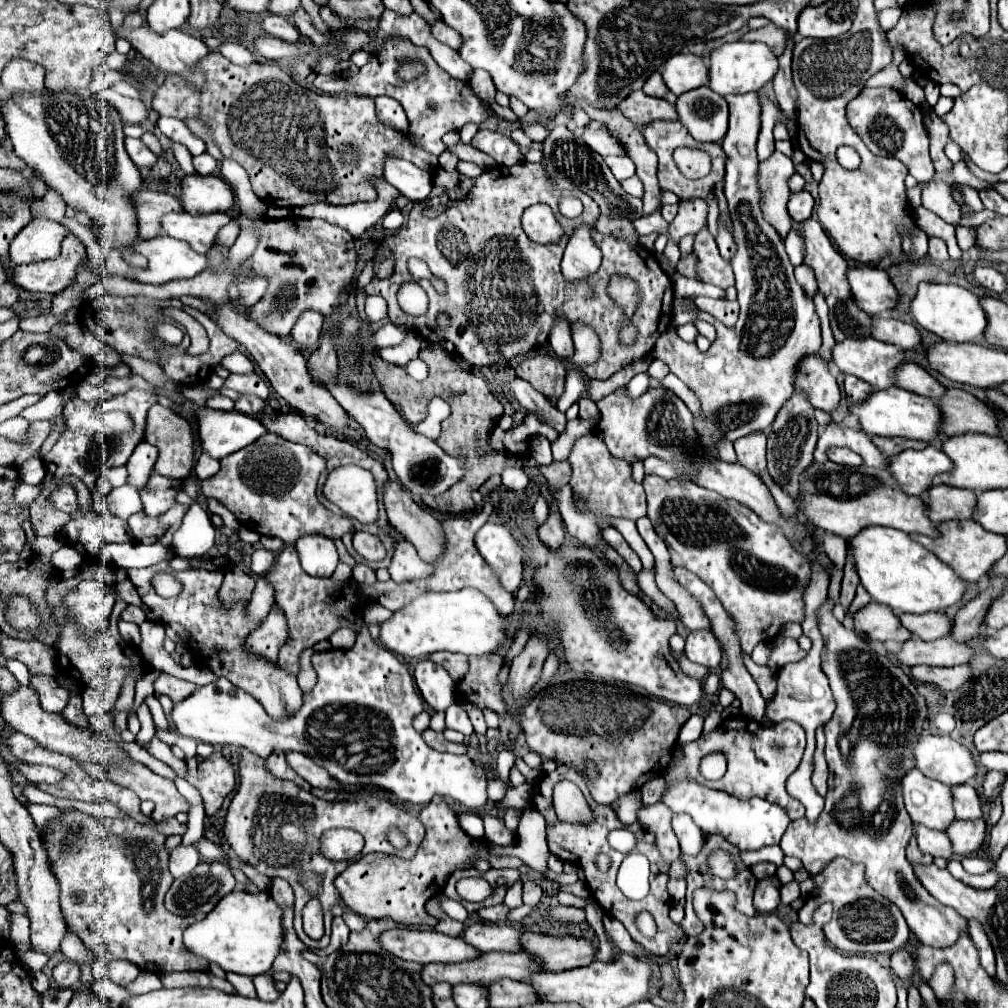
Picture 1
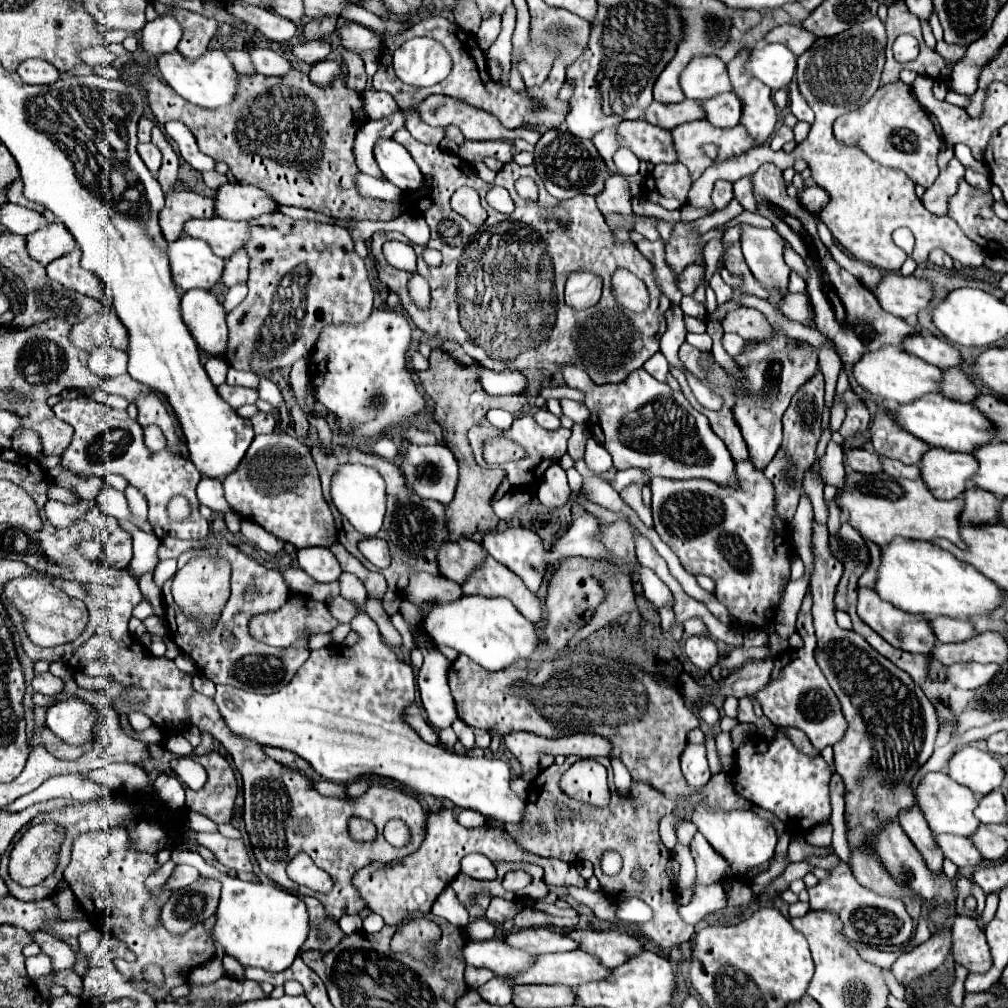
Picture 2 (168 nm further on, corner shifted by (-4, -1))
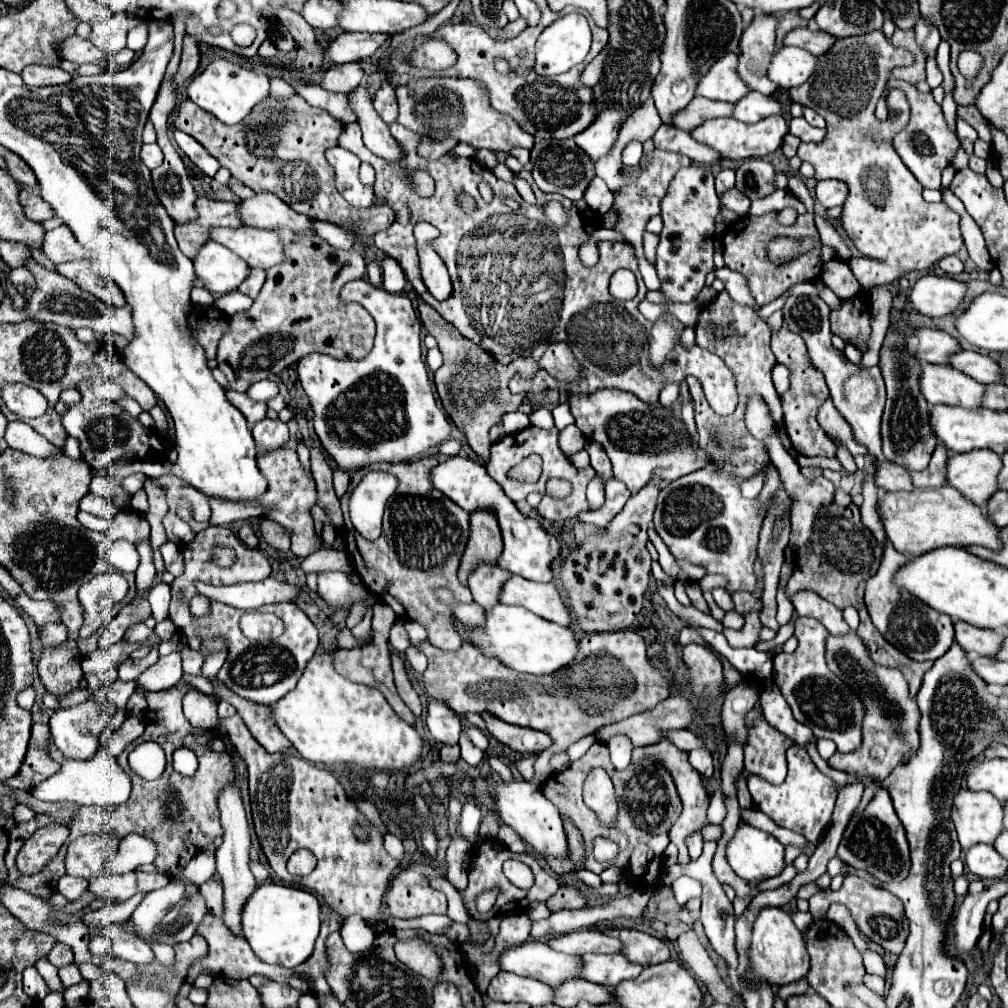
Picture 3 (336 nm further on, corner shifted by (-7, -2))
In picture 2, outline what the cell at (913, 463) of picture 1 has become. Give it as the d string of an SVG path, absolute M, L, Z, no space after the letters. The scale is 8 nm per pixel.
M931 448L927 454L923 454L919 470L921 470L921 480L925 482L927 488L931 488L931 494L935 498L953 500L963 494L963 490L967 488L967 480L971 478L971 474L977 472L977 460L971 454L949 452L945 448Z

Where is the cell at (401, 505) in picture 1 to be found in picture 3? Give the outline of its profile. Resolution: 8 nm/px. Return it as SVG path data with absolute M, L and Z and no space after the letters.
M482 565L470 573L468 587L472 591L474 601L484 609L490 609L494 607L494 603L500 601L498 593L502 591L502 583L506 579L510 579L508 571L502 571L500 567L492 567L492 565Z

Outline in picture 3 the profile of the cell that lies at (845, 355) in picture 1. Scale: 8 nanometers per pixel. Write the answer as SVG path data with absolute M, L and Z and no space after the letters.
M922 365L924 373L920 379L922 393L930 405L962 405L970 409L980 409L986 393L986 385L974 381L962 371L950 365Z

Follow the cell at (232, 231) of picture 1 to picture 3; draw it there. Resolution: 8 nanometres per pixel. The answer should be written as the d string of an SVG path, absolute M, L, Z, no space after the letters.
M252 269L252 273L250 273L250 277L238 287L240 289L240 293L244 293L244 295L250 295L252 299L260 293L260 289L262 289L262 285L264 285L264 277L266 277L266 273L262 271L262 269Z

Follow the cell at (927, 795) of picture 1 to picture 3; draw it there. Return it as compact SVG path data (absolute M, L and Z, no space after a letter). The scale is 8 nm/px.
M960 789L954 795L952 821L962 849L966 851L966 847L972 847L974 843L992 845L1004 829L1002 815L1002 801L994 799L994 795L986 791Z

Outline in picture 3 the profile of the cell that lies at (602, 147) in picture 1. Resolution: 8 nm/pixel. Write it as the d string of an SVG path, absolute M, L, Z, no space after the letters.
M660 125L660 129L654 133L652 139L658 149L682 153L700 165L714 165L722 159L722 155L718 155L712 147L706 147L704 143L698 143L696 139L692 139L688 131L682 131L670 125Z

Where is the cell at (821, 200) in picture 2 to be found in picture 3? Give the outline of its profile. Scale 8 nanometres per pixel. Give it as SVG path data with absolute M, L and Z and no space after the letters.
M826 179L826 181L818 181L816 185L816 197L824 207L836 207L836 205L844 205L848 195L848 187L846 183L838 181L838 179Z

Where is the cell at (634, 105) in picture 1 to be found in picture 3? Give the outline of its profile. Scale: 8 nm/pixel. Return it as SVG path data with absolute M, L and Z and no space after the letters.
M694 97L690 101L690 105L674 117L674 127L692 131L708 119L730 117L732 111L734 111L734 103L722 103L722 101L712 101L706 97Z

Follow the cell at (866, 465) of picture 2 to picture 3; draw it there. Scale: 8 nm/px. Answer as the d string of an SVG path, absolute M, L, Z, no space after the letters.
M882 463L876 467L876 483L886 491L912 491L912 479L908 469L896 463Z

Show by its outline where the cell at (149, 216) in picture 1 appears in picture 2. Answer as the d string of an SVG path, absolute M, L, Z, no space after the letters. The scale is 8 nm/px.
M171 192L165 194L165 206L159 212L159 226L167 242L175 242L183 230L183 222L189 218L211 218L213 198L197 192Z

